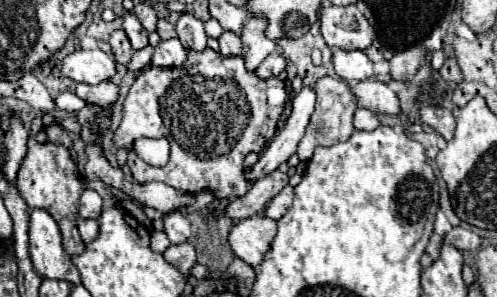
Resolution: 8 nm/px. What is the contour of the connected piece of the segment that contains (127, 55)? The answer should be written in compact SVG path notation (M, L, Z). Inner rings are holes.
M117 29L111 33L109 37L109 45L113 49L113 55L115 55L115 61L121 63L121 65L127 65L131 61L131 55L133 55L133 49L131 49L131 43L125 35L123 29Z

